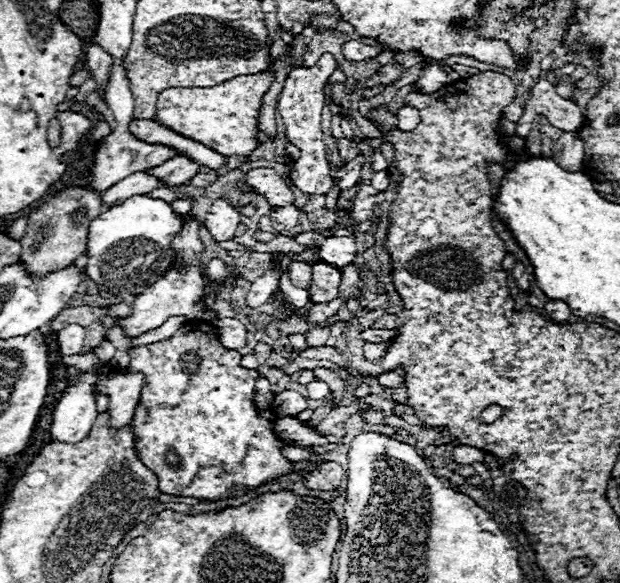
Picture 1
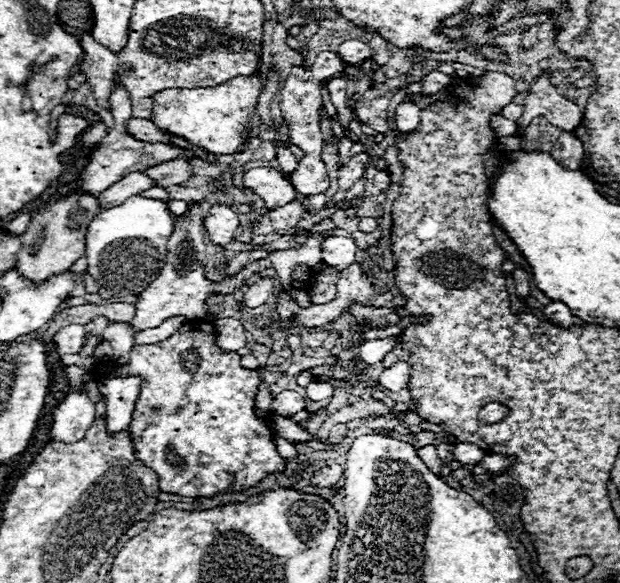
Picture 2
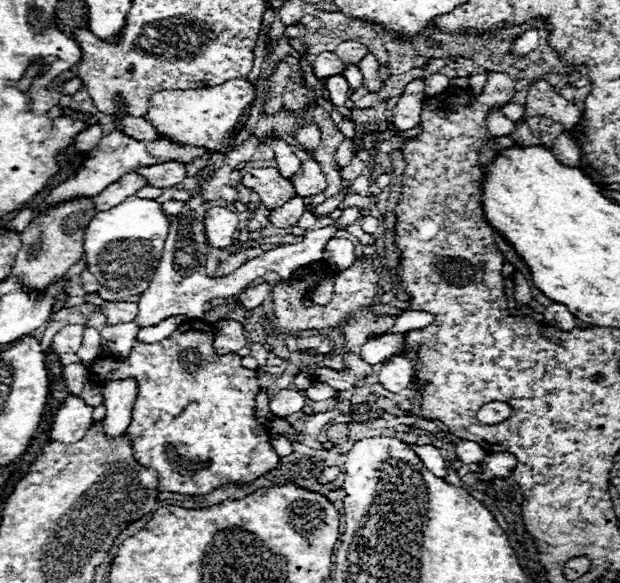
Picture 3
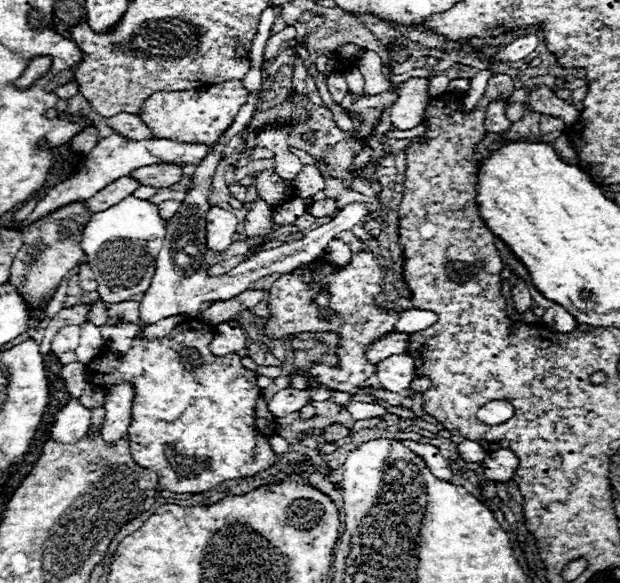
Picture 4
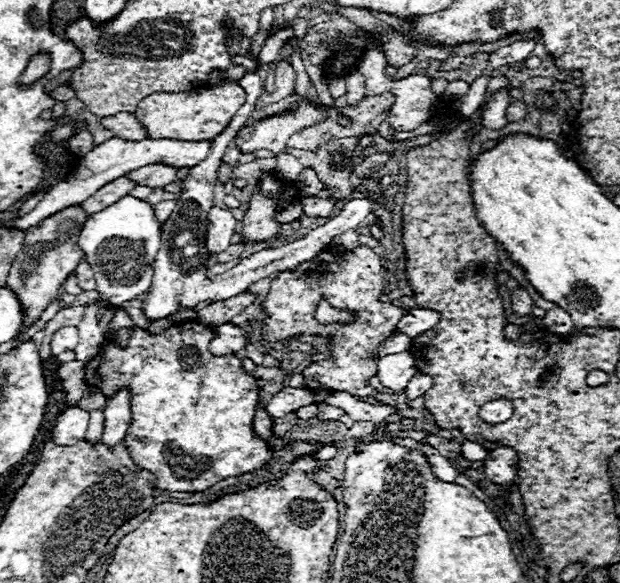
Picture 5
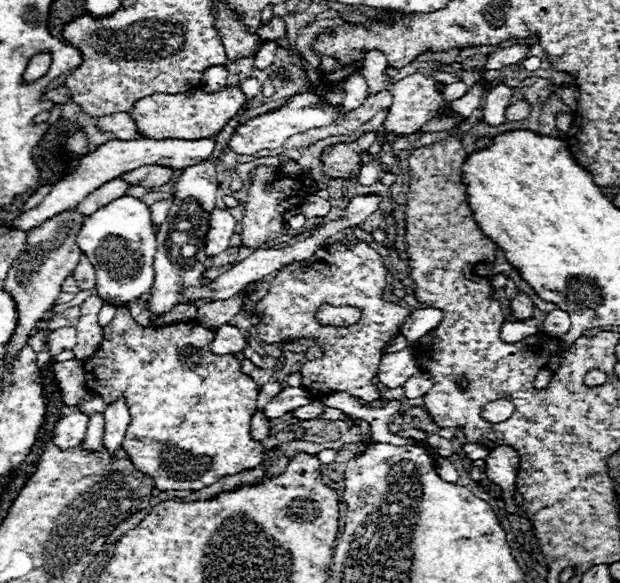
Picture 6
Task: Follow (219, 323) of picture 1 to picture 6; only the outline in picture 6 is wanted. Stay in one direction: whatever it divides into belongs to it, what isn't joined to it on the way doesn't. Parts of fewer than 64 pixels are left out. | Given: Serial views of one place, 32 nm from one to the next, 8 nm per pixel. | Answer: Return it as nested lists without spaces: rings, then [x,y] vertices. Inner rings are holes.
[[[224,324],[220,330],[216,330],[216,338],[212,340],[210,348],[214,354],[236,354],[246,348],[246,338],[236,326]]]

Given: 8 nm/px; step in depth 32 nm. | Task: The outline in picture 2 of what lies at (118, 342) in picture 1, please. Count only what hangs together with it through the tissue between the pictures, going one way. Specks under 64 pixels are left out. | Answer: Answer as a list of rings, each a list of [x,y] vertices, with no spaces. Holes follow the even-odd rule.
[[[118,323],[118,333],[116,327],[113,324],[109,325],[103,331],[102,339],[110,342],[114,351],[127,354],[134,346],[135,333],[132,326],[126,323]]]

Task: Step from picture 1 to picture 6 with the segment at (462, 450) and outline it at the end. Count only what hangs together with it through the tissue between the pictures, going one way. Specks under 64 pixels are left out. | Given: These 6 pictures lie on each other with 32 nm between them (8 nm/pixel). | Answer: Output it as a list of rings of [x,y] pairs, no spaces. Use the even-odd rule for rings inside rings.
[[[472,442],[464,444],[462,450],[464,450],[464,456],[466,456],[468,460],[484,460],[484,458],[488,456],[488,452],[490,452],[486,446],[482,446],[482,444],[472,444]]]

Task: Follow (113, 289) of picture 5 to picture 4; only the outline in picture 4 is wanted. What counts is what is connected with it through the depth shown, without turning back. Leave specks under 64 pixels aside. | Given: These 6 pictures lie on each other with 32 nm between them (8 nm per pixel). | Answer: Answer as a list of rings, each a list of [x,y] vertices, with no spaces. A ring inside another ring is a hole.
[[[126,196],[126,200],[118,202],[116,206],[90,216],[88,224],[84,226],[80,246],[98,280],[98,294],[102,302],[118,304],[130,300],[132,296],[144,294],[150,288],[164,230],[166,222],[158,216],[156,204],[134,196]]]

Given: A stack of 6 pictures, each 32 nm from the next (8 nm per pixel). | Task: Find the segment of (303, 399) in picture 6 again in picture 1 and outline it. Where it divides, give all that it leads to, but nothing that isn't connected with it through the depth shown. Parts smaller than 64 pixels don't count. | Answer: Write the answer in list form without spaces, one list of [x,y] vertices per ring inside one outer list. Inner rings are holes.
[[[284,390],[284,392],[276,394],[274,402],[272,402],[272,410],[278,416],[296,416],[298,412],[302,412],[306,408],[308,408],[306,398],[294,390]]]

